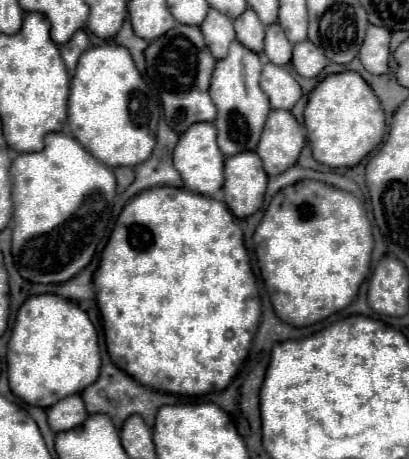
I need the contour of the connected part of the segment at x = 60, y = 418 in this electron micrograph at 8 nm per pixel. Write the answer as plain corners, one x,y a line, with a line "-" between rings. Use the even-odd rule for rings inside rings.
80,395
66,397
64,401
58,401
56,405
52,405
52,409
48,409
48,423
54,433
68,431
74,429
76,425
82,425
86,417
88,413

